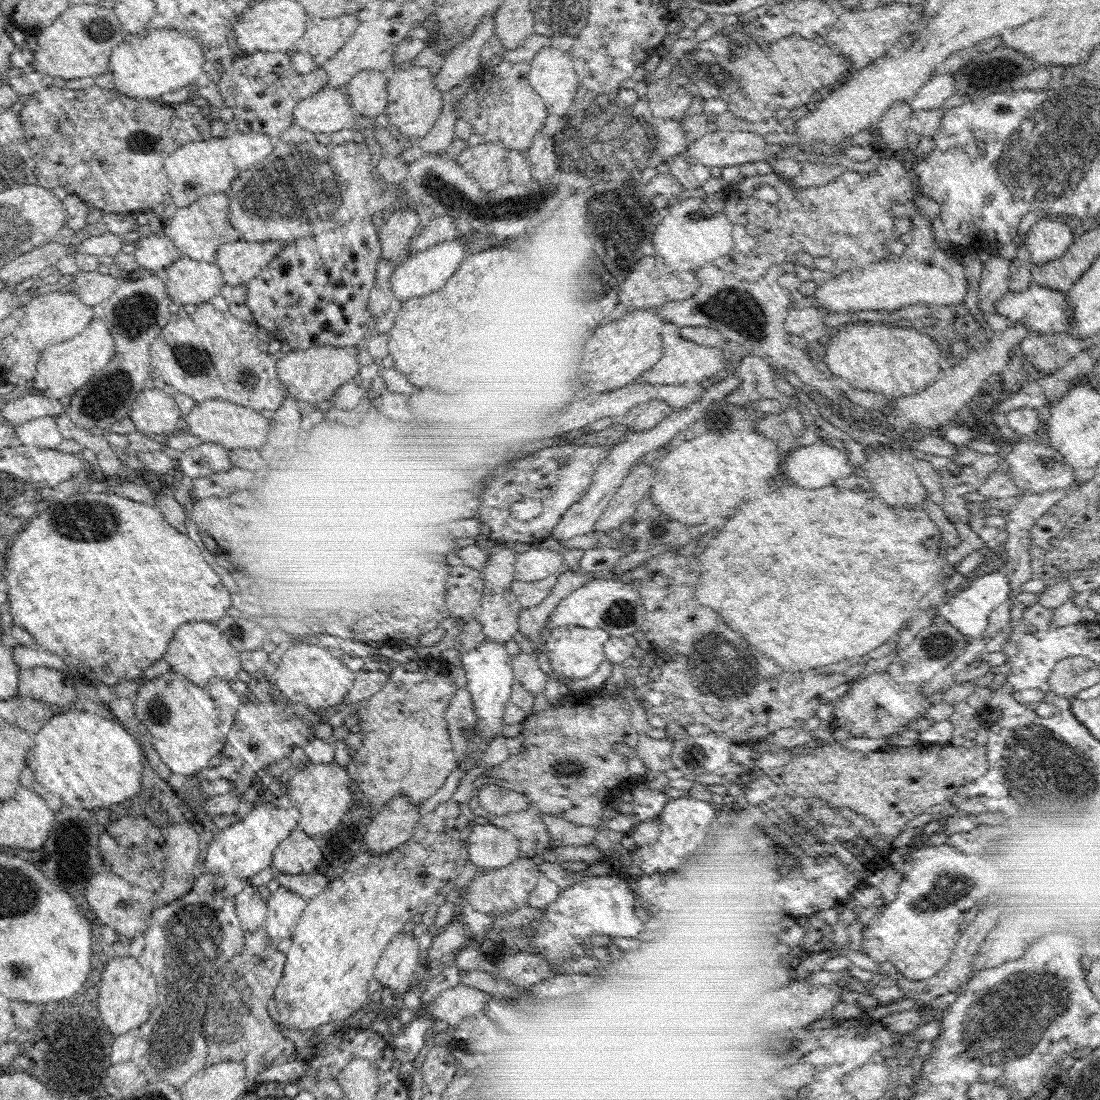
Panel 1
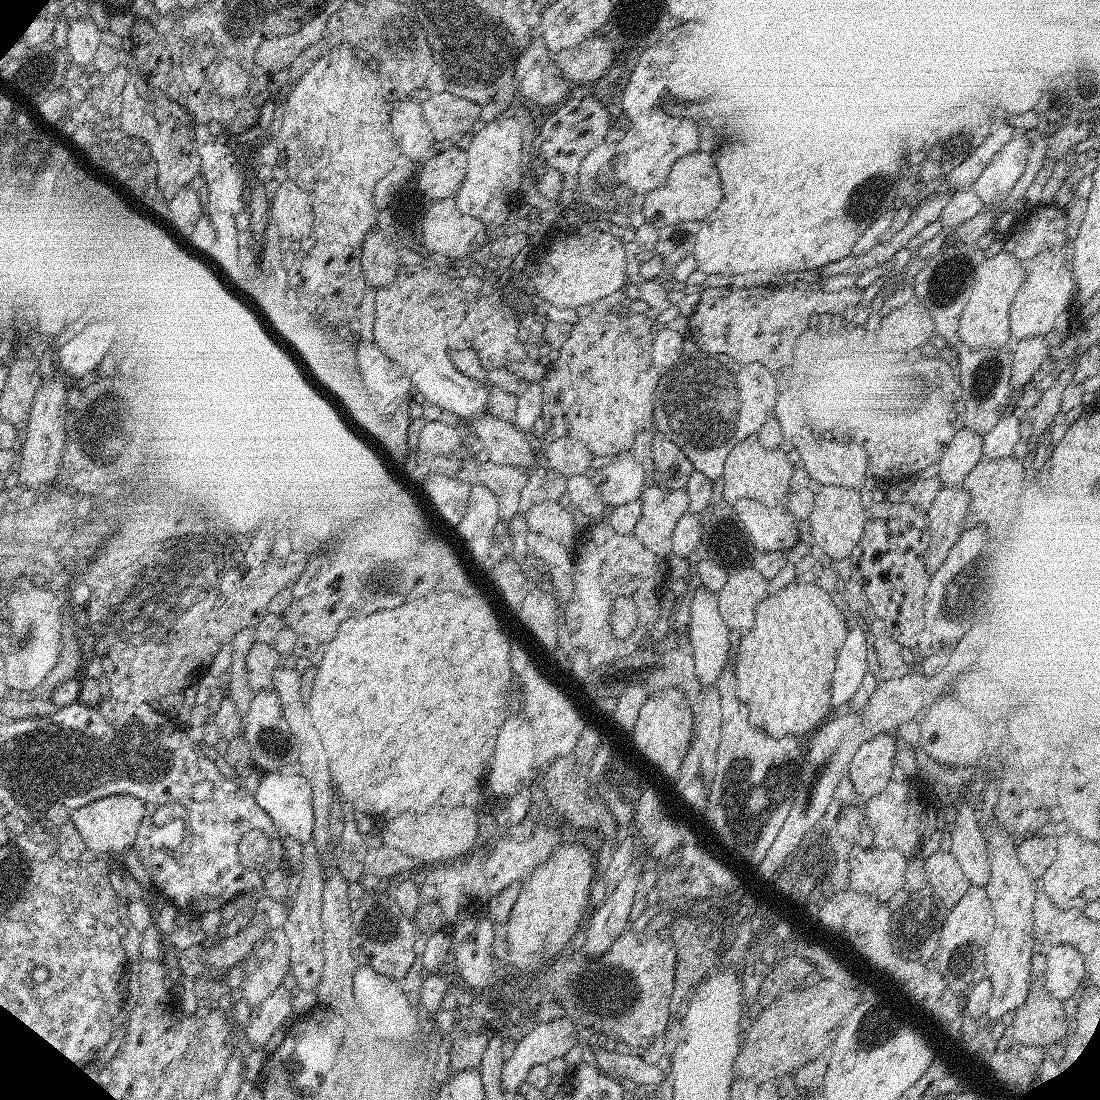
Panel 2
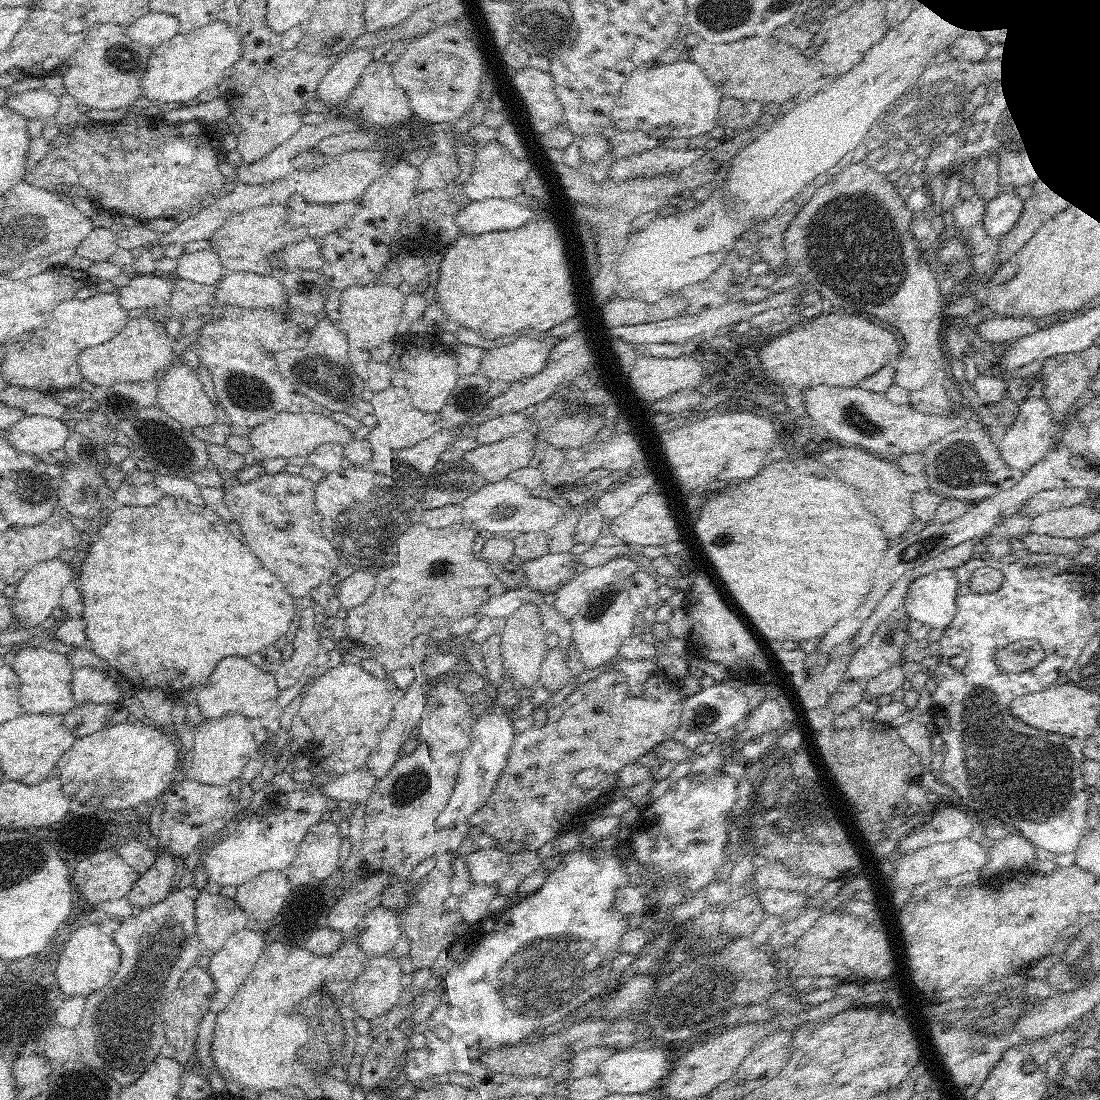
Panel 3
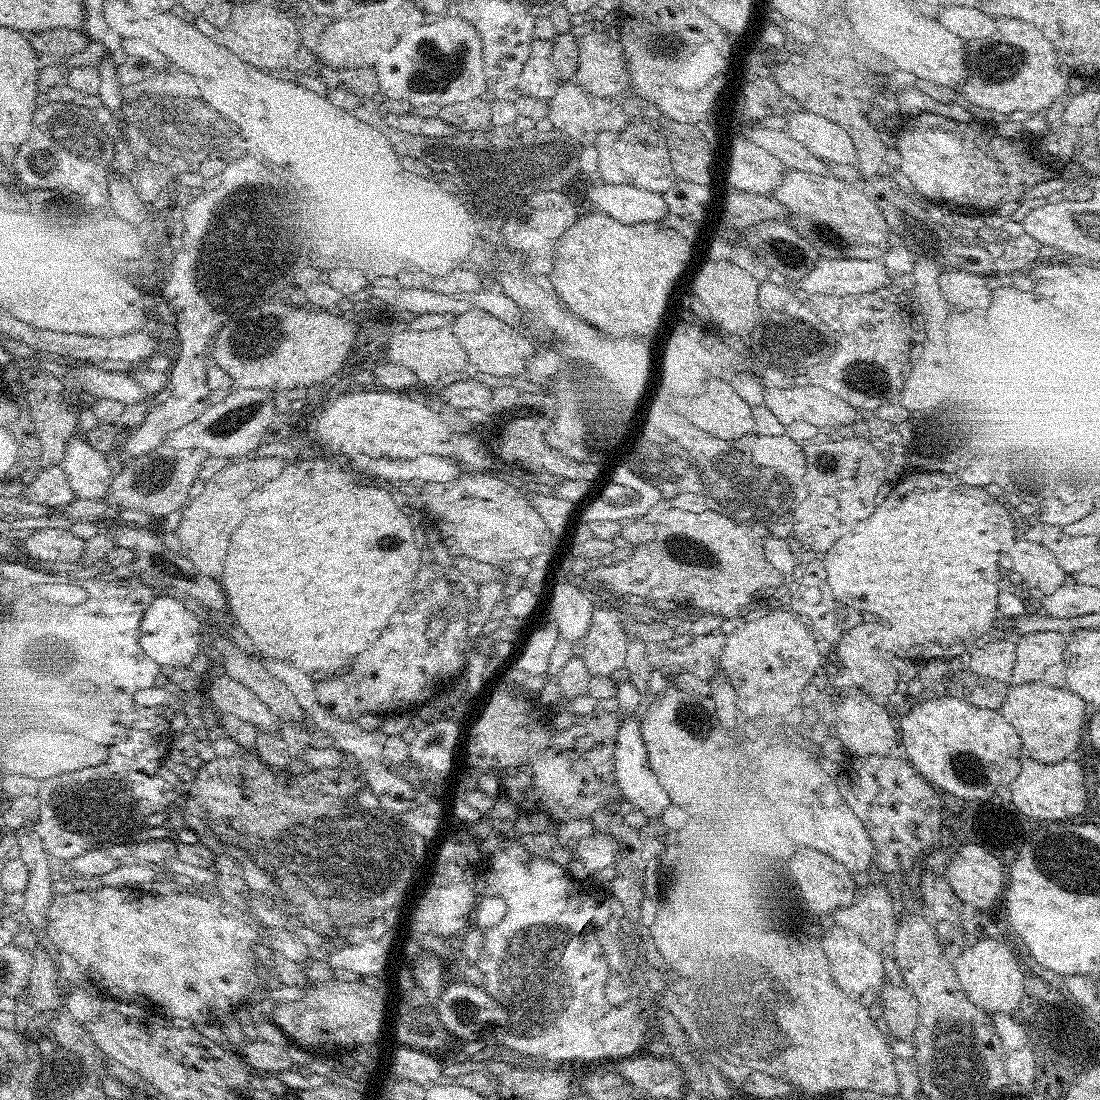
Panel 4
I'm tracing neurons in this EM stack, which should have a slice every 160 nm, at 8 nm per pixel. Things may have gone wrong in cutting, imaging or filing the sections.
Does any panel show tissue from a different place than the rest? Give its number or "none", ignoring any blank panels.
none

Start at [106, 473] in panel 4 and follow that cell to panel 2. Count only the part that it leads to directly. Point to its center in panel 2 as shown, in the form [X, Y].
[388, 1010]

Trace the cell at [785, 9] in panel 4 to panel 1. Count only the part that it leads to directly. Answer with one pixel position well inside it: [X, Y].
[273, 25]

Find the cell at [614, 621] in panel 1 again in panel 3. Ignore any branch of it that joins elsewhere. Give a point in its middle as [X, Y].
[572, 596]

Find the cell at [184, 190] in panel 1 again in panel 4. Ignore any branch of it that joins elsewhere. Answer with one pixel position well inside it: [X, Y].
[825, 138]

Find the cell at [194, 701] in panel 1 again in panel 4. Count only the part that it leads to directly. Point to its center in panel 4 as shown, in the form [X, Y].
[860, 725]

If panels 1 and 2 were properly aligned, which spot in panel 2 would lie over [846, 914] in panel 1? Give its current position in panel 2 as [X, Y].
[73, 569]

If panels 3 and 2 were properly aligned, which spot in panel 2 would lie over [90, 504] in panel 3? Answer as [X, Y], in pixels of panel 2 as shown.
[916, 179]

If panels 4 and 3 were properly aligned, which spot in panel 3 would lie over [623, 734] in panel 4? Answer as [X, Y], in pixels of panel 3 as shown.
[485, 760]

